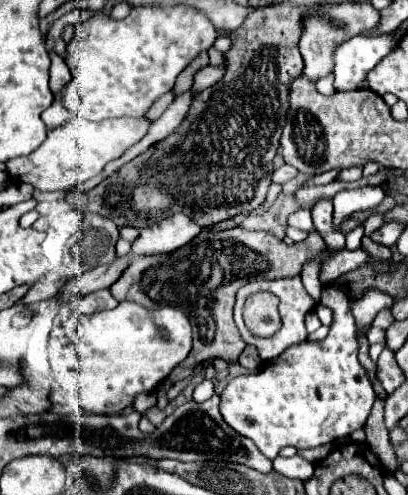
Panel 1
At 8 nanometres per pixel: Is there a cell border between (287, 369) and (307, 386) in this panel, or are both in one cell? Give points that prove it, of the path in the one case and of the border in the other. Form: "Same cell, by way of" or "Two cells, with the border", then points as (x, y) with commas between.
Same cell, by way of (302, 372)

